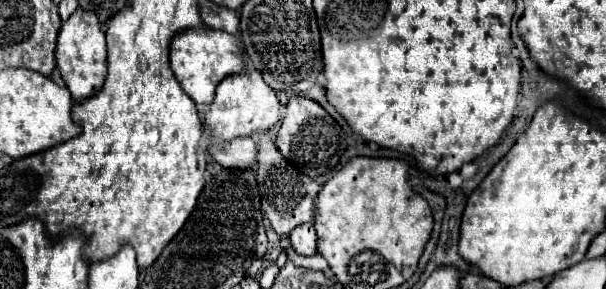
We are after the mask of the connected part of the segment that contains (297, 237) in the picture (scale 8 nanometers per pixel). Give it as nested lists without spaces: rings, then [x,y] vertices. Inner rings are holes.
[[[303,223],[297,225],[291,235],[291,247],[299,253],[299,255],[313,255],[317,253],[317,235],[315,235],[315,227],[313,223]]]

